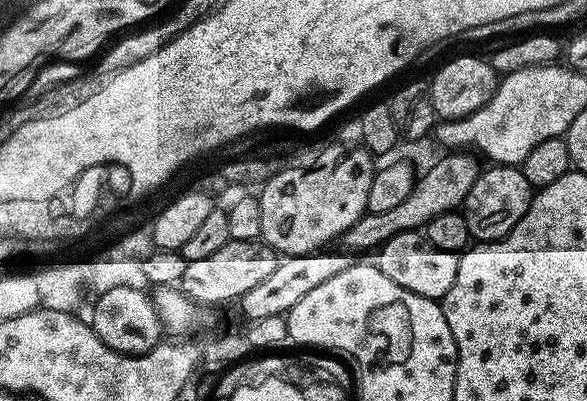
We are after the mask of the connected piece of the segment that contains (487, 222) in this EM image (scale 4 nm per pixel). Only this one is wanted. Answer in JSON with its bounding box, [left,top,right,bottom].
[462,164,534,244]

